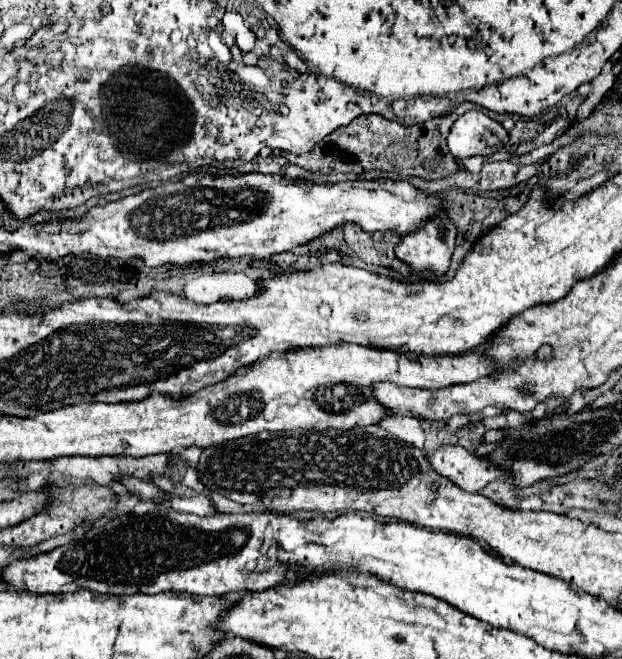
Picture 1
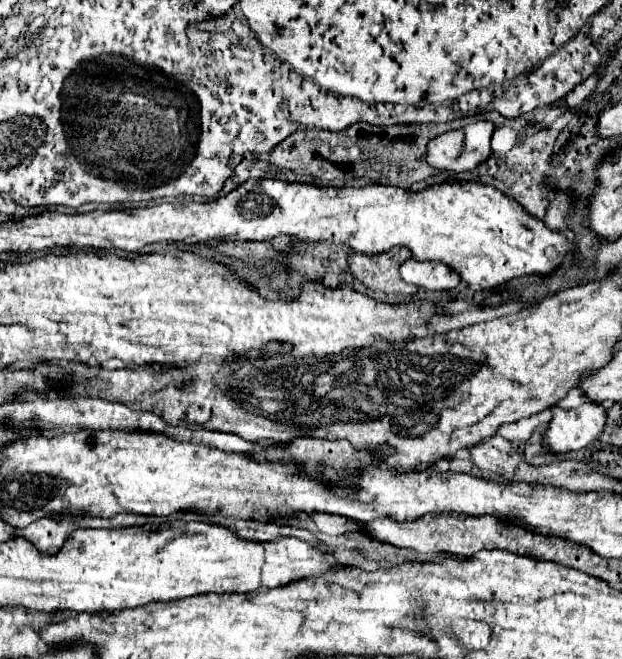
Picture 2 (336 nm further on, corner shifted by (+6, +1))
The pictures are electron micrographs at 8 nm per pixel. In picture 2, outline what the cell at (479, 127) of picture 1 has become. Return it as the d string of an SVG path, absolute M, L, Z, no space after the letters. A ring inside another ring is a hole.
M476 121L462 129L446 131L428 143L428 163L440 171L470 171L492 155L492 121Z

